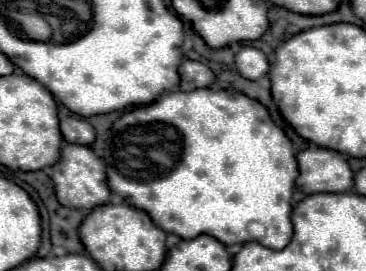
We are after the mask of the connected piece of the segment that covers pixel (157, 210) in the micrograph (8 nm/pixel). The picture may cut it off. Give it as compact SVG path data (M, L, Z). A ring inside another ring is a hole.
M178 90L162 94L148 106L126 112L118 122L126 128L138 126L126 132L132 132L128 138L136 136L132 142L142 148L120 146L112 152L112 160L108 160L108 186L130 206L148 212L158 228L162 226L164 232L172 232L180 238L196 238L200 234L208 234L222 244L256 241L272 250L288 246L288 240L292 240L290 198L294 180L298 176L296 158L288 136L280 126L272 122L270 112L258 100L248 98L238 90ZM184 164L216 164L216 168L212 168L212 172L192 172L192 168L184 168Z

